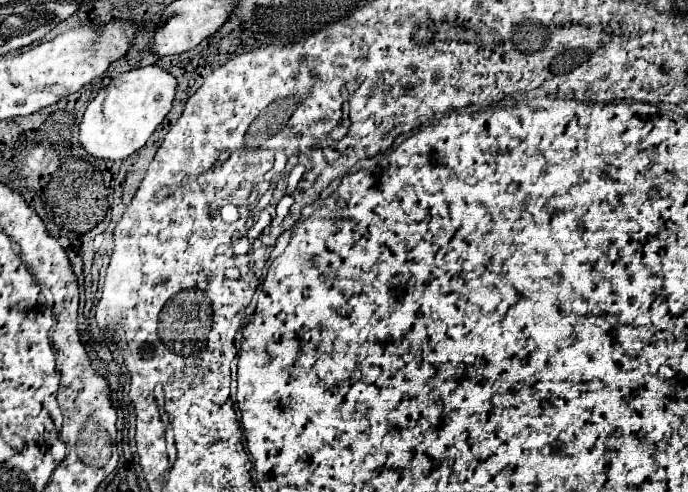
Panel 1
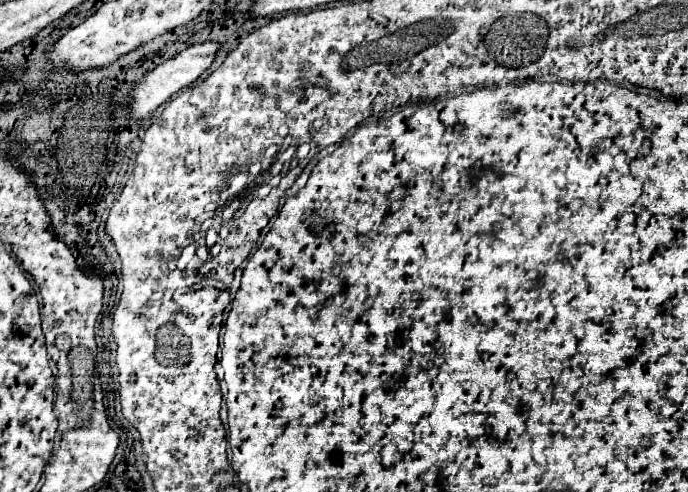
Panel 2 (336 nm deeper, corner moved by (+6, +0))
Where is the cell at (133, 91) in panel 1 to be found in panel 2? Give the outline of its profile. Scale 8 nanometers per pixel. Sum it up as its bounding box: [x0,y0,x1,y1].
[131,42,221,120]

